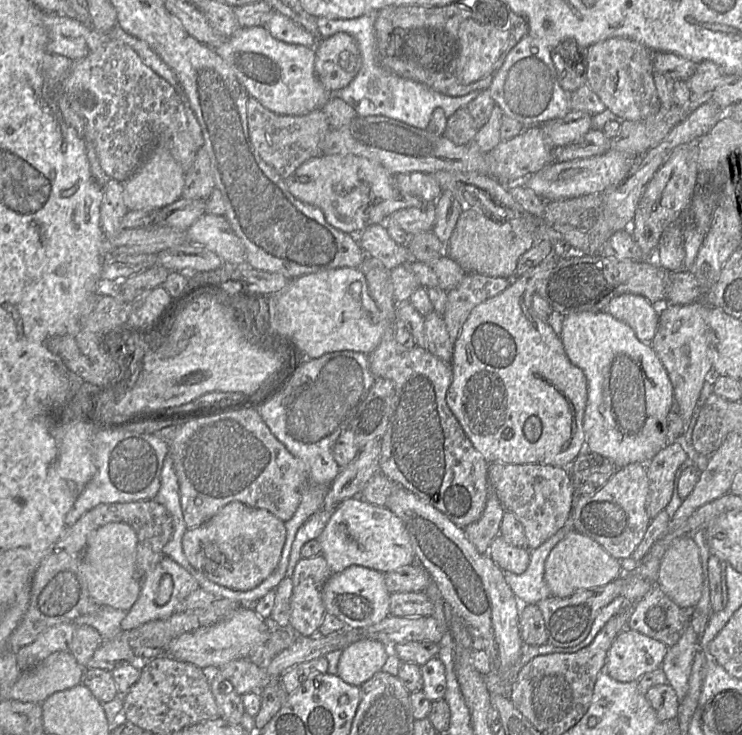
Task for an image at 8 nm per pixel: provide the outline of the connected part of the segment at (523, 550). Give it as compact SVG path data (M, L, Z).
M497 535L490 544L489 557L502 570L522 574L530 562L530 551L527 547L515 547L501 535Z

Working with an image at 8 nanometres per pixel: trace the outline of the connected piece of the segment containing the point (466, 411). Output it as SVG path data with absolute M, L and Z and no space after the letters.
M551 255L537 266L529 269L520 277L514 277L503 292L487 299L474 307L462 326L461 332L454 343L452 365L452 382L446 394L446 402L455 415L473 446L490 463L506 464L546 464L563 467L573 462L586 448L583 418L588 398L587 378L583 371L575 366L567 356L563 342L554 329L538 316L532 306L533 295L537 287L557 266L561 258Z

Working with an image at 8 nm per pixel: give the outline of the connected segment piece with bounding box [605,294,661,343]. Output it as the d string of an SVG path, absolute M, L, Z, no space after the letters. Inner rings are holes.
M622 294L614 297L605 311L628 324L637 338L644 343L651 343L659 322L659 305L636 294Z

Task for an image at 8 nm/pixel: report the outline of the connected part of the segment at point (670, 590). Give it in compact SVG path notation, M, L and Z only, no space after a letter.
M693 537L675 539L665 551L656 582L663 593L685 610L693 610L704 585L700 552Z

